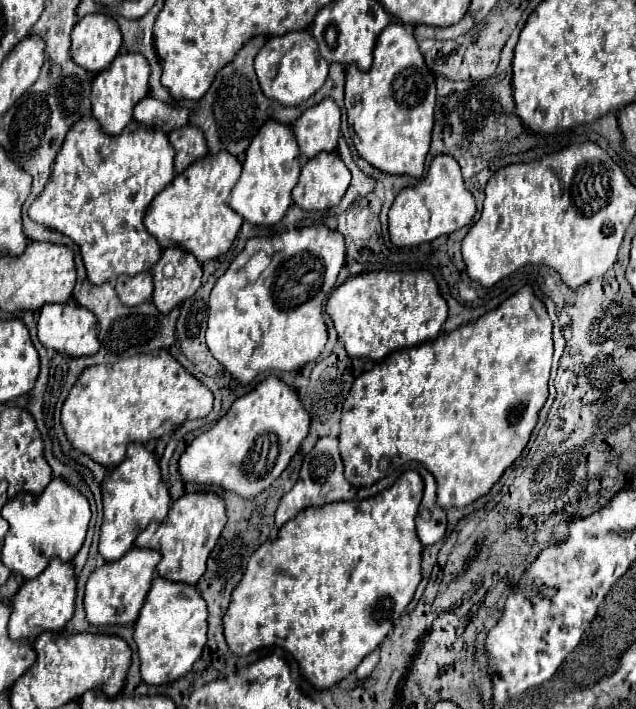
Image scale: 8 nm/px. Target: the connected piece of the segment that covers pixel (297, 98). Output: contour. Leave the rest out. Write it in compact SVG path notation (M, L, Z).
M307 30L289 32L283 36L271 36L265 46L257 52L255 74L261 82L261 90L267 98L277 100L285 106L297 106L313 96L327 78L329 64L319 56L317 42Z

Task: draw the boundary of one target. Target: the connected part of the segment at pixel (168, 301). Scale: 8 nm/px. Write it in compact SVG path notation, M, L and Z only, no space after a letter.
M165 248L161 260L153 266L153 282L155 282L153 302L155 302L155 306L163 314L167 314L181 300L185 300L185 298L189 298L189 296L193 296L197 292L197 288L201 286L201 264L187 250L181 250L181 248Z

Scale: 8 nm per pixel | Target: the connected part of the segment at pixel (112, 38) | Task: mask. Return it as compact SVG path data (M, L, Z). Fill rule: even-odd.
M107 14L83 16L71 34L71 56L89 72L101 72L111 66L121 48L121 30Z

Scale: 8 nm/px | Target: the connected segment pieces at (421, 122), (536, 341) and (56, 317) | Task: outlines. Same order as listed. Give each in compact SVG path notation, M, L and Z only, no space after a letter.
M389 24L377 38L373 50L373 66L369 72L361 72L355 64L347 68L345 84L345 108L347 120L353 126L357 136L357 152L371 166L387 174L407 174L419 178L423 174L425 156L429 152L431 130L433 130L433 112L435 112L435 76L425 64L423 54L419 52L415 36L403 24Z
M523 286L517 294L513 294L509 300L505 300L499 308L487 312L485 316L477 318L475 322L463 324L461 328L441 334L435 340L423 342L421 346L413 346L409 350L399 350L383 358L379 364L375 364L371 370L363 372L351 386L349 398L343 404L343 414L341 414L341 434L339 434L339 450L343 456L345 464L345 478L351 486L371 486L379 480L381 470L379 470L379 460L381 458L391 458L393 464L405 462L405 460L415 460L427 466L427 470L435 476L437 480L437 504L441 508L463 508L477 498L485 496L493 484L501 478L501 474L519 458L519 454L525 450L529 436L537 424L537 414L543 408L547 400L547 380L549 380L549 370L551 370L551 356L553 356L553 340L551 340L551 330L553 322L547 314L545 304L535 296L531 286Z
M73 302L67 304L45 304L39 312L37 320L39 328L39 340L45 348L53 348L55 352L67 354L67 356L93 356L99 350L97 340L97 318L93 312L89 312L83 306L77 306Z

